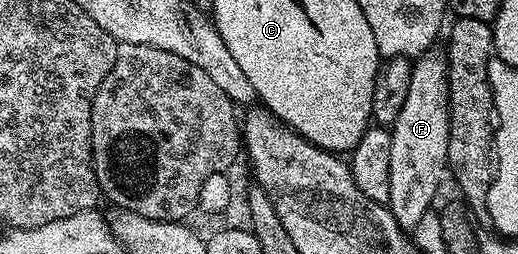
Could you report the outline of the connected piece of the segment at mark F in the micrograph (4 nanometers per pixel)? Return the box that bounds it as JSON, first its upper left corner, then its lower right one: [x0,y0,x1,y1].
[387,49,450,231]

